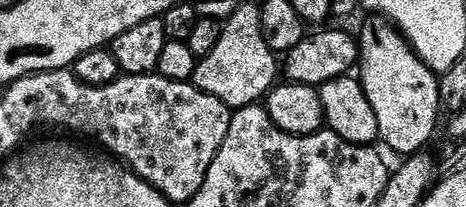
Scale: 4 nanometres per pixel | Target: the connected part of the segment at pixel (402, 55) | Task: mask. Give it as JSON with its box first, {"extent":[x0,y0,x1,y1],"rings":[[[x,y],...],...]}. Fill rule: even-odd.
{"extent":[356,18,440,157],"rings":[[[371,18],[371,23],[362,27],[362,36],[356,42],[360,52],[360,78],[372,109],[376,109],[376,125],[379,140],[387,143],[402,157],[421,152],[422,147],[434,135],[438,127],[440,104],[438,101],[438,80],[435,72],[429,71],[420,57],[411,51],[402,34],[385,19]]]}

